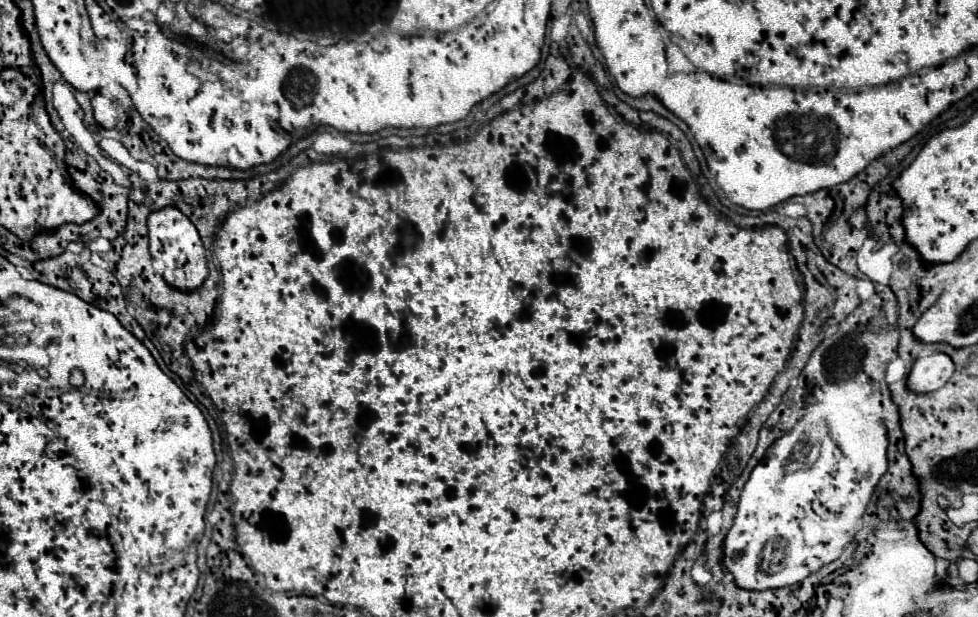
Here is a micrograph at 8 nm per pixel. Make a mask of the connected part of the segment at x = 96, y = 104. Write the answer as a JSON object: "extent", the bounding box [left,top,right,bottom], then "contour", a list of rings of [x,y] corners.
{"extent":[92,95,118,129],"contour":[[[94,95],[92,97],[92,107],[94,107],[94,117],[96,117],[96,121],[104,127],[104,129],[110,129],[110,127],[114,127],[116,125],[116,121],[118,121],[118,113],[116,113],[116,107],[112,105],[112,103],[108,103],[108,101],[102,97],[102,95]]]}

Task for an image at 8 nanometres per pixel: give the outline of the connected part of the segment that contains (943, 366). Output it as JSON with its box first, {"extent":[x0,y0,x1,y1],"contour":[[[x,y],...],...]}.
{"extent":[908,353,954,393],"contour":[[[932,353],[914,361],[908,375],[908,389],[914,393],[936,391],[952,377],[952,373],[954,361],[946,353]]]}

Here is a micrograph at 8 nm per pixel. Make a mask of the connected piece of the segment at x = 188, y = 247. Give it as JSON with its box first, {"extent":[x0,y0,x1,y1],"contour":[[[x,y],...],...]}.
{"extent":[148,207,208,291],"contour":[[[164,207],[160,211],[152,211],[148,217],[148,237],[150,237],[150,253],[154,259],[162,259],[166,263],[164,279],[168,285],[178,287],[182,291],[192,291],[202,285],[208,275],[204,245],[194,227],[194,223],[176,207]]]}

